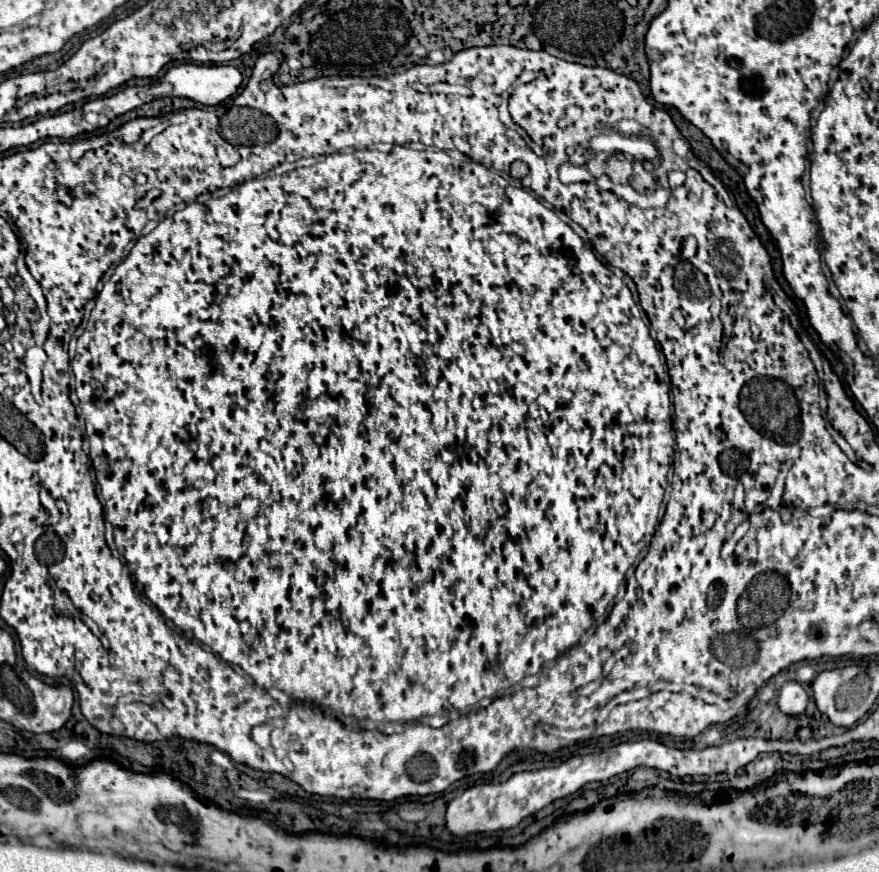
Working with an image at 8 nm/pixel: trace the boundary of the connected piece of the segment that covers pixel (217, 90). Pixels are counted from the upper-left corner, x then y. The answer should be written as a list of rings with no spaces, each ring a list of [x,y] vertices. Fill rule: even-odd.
[[[185,63],[171,67],[161,81],[173,85],[175,97],[187,97],[201,105],[219,105],[239,89],[243,77],[233,65]]]

